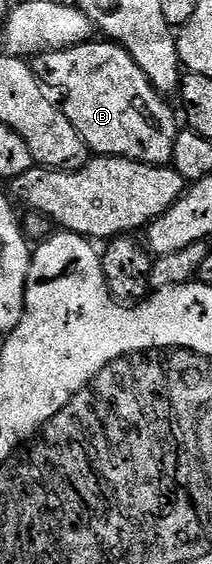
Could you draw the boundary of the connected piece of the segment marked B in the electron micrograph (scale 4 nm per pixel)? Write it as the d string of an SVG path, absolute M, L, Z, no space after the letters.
M86 42L76 44L74 48L68 48L65 52L52 52L51 54L39 54L32 57L31 67L33 73L37 75L37 81L41 83L41 87L48 90L55 97L56 103L61 109L61 113L71 122L71 126L75 126L75 130L83 138L83 142L89 147L90 153L98 156L122 156L128 160L135 162L143 162L144 164L163 164L172 165L173 155L175 154L175 138L179 131L179 116L173 108L168 104L166 97L162 93L155 91L151 86L148 76L143 74L143 70L139 70L139 66L131 58L131 54L127 54L127 50L123 50L119 45L112 42L101 42L105 44L93 44L94 42Z

